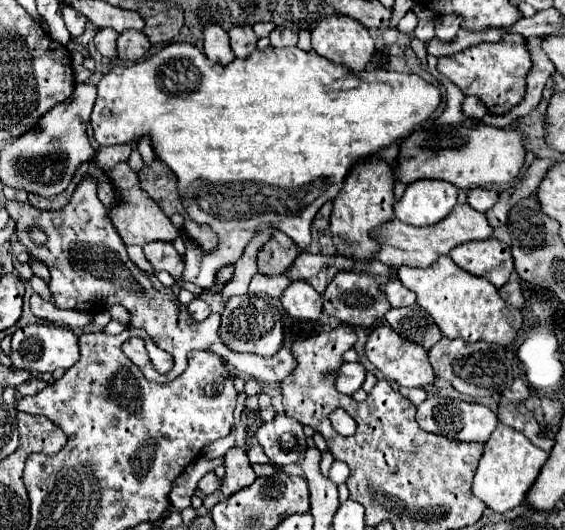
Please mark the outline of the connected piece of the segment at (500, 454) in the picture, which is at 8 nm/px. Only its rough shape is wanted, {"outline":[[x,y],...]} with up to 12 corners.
{"outline":[[499,423],[473,495],[495,513],[525,503],[547,453]]}

